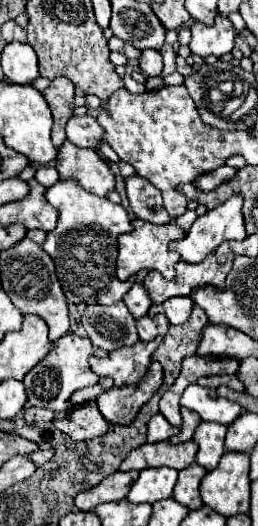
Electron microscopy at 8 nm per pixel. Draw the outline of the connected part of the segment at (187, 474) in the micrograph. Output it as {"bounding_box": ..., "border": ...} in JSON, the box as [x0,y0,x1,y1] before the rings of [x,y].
{"bounding_box":[174,462,206,510],"border":[[[196,462],[190,464],[188,468],[180,470],[176,488],[174,488],[174,500],[180,502],[182,506],[188,506],[188,510],[196,510],[202,506],[202,498],[198,492],[200,480],[204,478],[206,470],[202,466],[198,466]]]}

